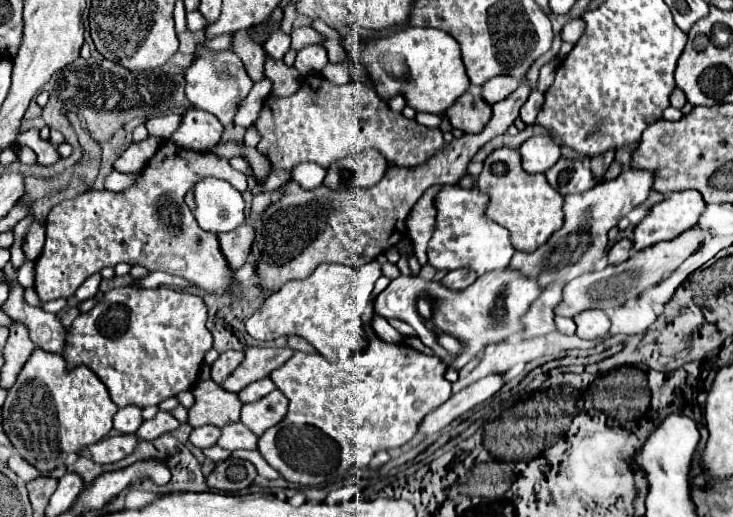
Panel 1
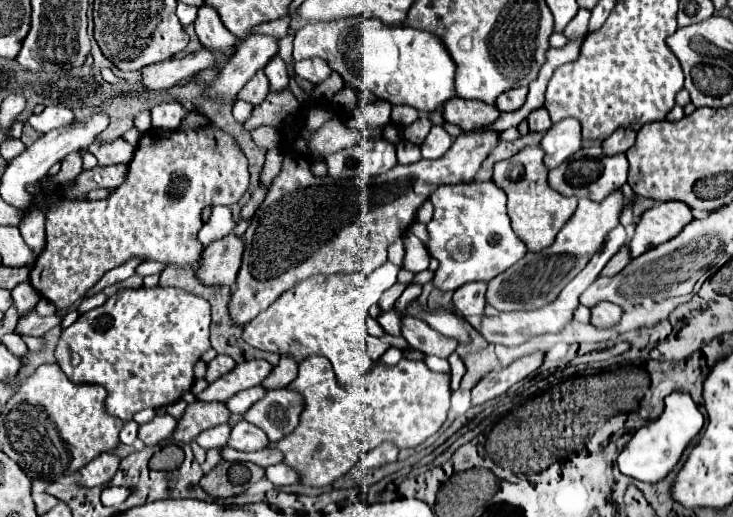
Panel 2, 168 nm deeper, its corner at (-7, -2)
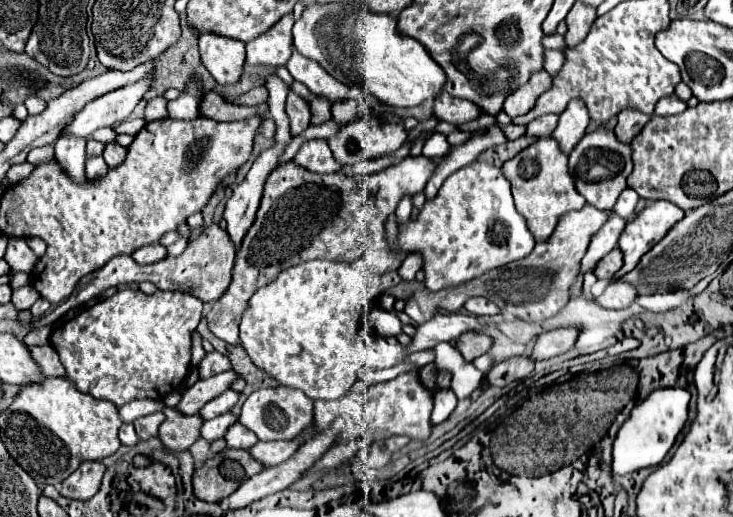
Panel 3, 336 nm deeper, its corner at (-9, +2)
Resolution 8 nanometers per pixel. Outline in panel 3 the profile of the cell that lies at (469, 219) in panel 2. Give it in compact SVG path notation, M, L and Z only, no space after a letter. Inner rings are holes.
M474 160L448 176L436 198L426 200L418 216L398 226L394 246L386 240L386 252L392 254L394 248L400 248L404 258L408 254L420 254L426 288L442 290L520 260L532 252L534 244L536 240L524 216L518 214L514 206L510 182L504 178L502 170L490 162Z

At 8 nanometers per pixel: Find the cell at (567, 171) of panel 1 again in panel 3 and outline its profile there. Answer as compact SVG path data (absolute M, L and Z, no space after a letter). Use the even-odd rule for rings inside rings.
M604 126L588 132L576 148L570 152L570 174L576 182L576 190L598 210L612 210L620 192L626 188L626 178L632 172L632 146L618 142L614 130Z

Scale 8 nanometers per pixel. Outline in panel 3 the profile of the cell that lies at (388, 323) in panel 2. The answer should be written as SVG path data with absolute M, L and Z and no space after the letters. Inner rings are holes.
M374 308L370 312L370 322L380 336L398 336L402 333L403 325L394 310L386 311L382 308Z

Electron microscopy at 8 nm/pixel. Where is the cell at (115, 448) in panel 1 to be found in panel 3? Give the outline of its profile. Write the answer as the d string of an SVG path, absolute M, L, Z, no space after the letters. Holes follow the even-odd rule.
M86 460L60 484L60 494L70 500L88 500L98 492L104 472L104 464Z

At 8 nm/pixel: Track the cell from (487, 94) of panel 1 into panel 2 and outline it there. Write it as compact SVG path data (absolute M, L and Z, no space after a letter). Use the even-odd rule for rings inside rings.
M526 86L512 88L512 90L504 92L504 94L500 94L500 98L496 100L496 106L498 106L500 112L514 112L526 102L526 94L528 94Z

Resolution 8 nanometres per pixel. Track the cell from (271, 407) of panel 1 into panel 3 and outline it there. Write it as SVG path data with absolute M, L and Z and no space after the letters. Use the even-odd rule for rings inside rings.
M276 386L276 388L260 388L252 392L242 404L242 412L238 422L252 430L258 440L290 440L300 430L304 430L314 420L314 400L310 400L302 390Z

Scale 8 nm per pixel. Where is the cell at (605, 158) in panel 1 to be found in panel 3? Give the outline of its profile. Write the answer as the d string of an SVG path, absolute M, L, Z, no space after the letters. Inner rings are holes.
M622 110L622 114L618 114L618 124L614 128L616 136L620 142L632 142L634 136L648 124L650 116L648 114L638 114L638 110Z

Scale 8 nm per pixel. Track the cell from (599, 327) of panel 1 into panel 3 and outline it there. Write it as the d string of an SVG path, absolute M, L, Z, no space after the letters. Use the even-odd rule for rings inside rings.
M618 280L618 282L612 282L606 292L598 298L600 306L604 308L612 308L612 310L620 310L620 308L628 308L634 298L638 296L636 288L630 286L630 282L624 282L624 280Z

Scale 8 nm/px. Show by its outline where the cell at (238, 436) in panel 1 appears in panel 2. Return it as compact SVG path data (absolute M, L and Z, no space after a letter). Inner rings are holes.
M240 420L232 428L228 446L234 450L242 450L242 452L256 452L256 450L266 448L268 442L270 442L268 436L260 428L256 428L254 424L250 424L246 420Z

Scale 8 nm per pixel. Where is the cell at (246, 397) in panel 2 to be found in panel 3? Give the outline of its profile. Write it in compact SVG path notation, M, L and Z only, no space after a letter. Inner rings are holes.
M226 390L226 394L220 394L220 398L212 398L210 402L206 402L206 406L202 406L202 410L198 414L202 420L210 420L214 416L230 412L230 408L236 404L236 400L238 400L238 392Z

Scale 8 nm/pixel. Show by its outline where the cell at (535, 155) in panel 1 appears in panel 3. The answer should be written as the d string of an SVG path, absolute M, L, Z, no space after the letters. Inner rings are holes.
M574 98L568 108L560 114L560 122L552 134L552 138L560 144L562 152L572 152L572 148L580 142L580 138L586 134L586 126L590 122L586 104L578 98Z

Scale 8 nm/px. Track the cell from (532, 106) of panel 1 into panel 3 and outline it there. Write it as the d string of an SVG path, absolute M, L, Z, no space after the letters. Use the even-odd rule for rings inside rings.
M548 114L548 116L540 116L536 120L532 120L526 128L526 134L534 136L534 138L542 138L542 136L552 136L554 128L558 124L558 116L556 114Z

